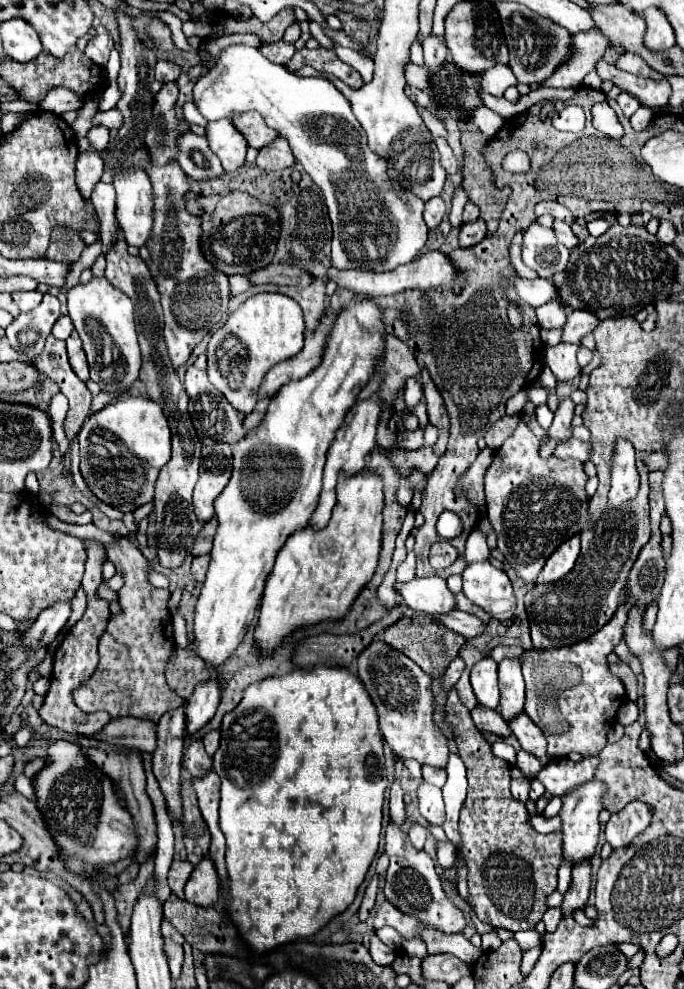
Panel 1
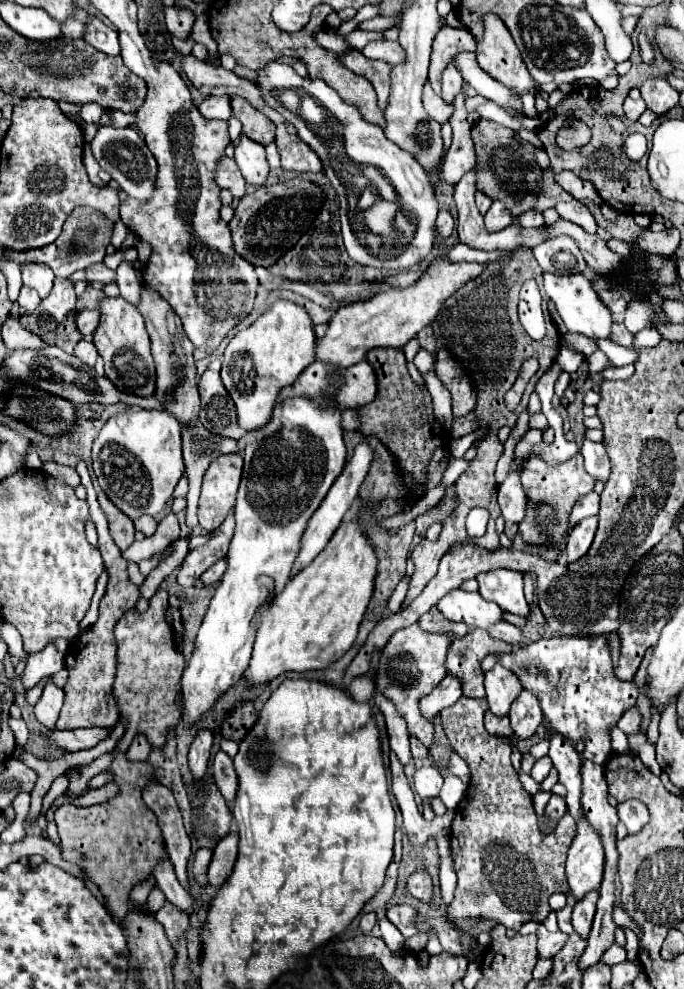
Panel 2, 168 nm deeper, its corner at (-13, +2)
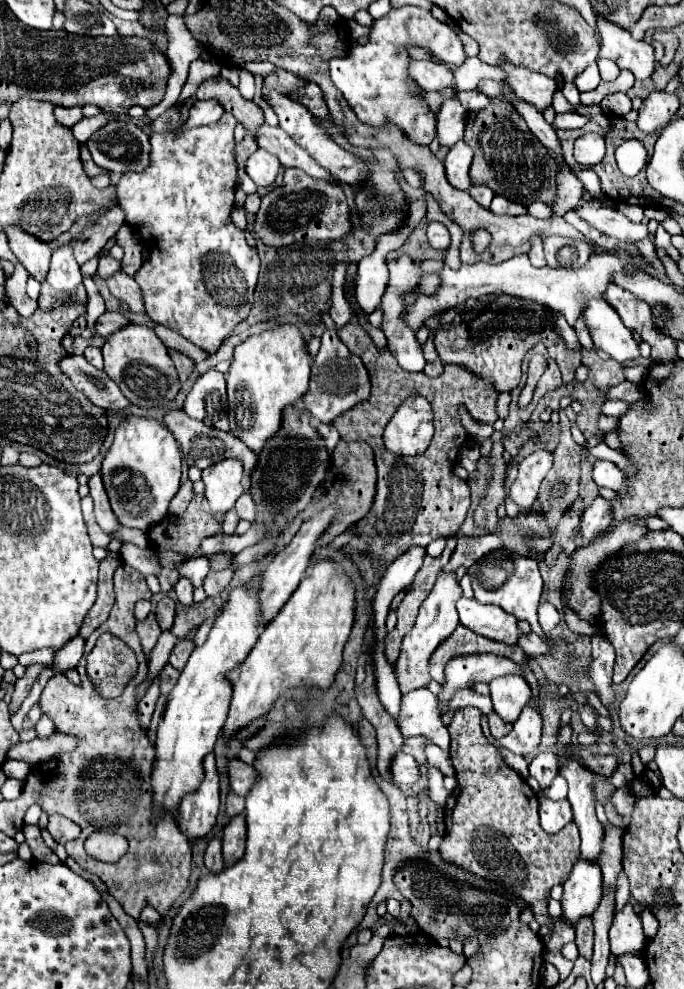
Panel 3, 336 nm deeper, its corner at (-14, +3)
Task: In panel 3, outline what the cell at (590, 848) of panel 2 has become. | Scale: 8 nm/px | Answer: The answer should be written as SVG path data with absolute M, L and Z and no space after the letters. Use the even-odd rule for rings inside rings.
M577 860L569 880L563 884L565 892L561 898L563 916L571 926L575 926L581 918L593 914L593 910L599 906L601 886L603 882L599 866Z

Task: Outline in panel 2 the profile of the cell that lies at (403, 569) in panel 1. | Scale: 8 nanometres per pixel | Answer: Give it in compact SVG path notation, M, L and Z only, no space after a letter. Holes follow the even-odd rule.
M406 575L406 577L398 583L396 591L392 593L392 597L390 597L390 601L388 601L388 611L390 611L390 613L394 613L394 611L398 611L398 609L402 607L404 599L406 599L406 593L408 593L408 587L410 587L410 577Z

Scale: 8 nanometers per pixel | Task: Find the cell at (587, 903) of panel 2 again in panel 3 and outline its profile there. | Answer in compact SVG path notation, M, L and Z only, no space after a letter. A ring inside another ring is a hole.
M591 918L587 920L581 920L577 926L575 926L575 934L577 934L577 948L579 948L579 954L587 960L591 960L591 954L593 954L593 932L591 932Z

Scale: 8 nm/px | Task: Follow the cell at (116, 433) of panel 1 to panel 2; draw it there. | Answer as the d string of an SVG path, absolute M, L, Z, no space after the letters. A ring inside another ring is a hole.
M130 407L110 417L92 445L94 473L108 499L128 517L156 515L184 475L180 425L168 411Z

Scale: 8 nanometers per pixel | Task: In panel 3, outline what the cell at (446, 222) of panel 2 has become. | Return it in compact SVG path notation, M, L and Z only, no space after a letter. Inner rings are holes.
M429 222L427 238L429 238L429 244L431 244L435 250L447 250L449 244L451 244L449 230L447 230L445 224L441 224L441 222Z

